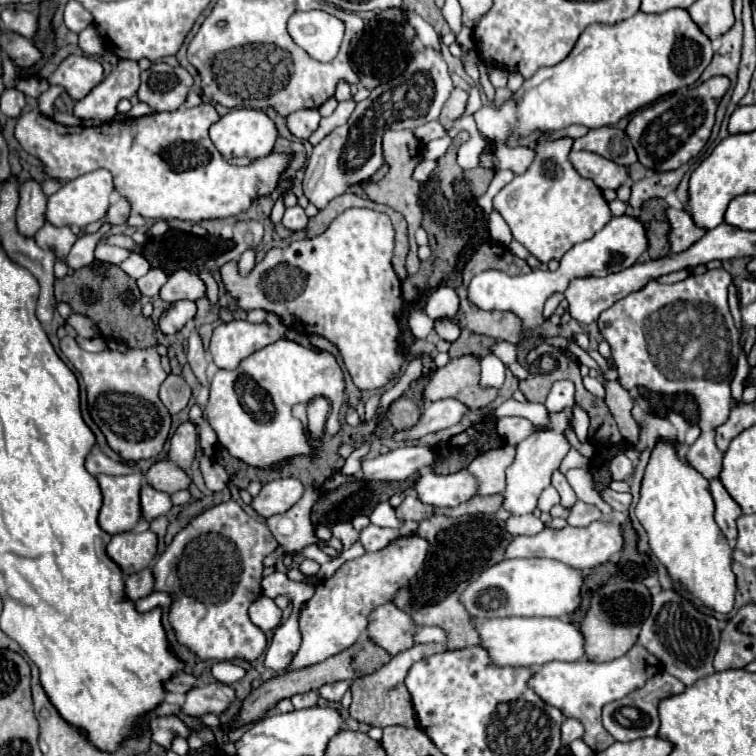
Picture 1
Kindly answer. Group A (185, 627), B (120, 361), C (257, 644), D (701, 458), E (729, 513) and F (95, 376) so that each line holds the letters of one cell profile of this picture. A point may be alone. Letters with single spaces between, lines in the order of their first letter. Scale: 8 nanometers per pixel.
A C
B F
D
E

